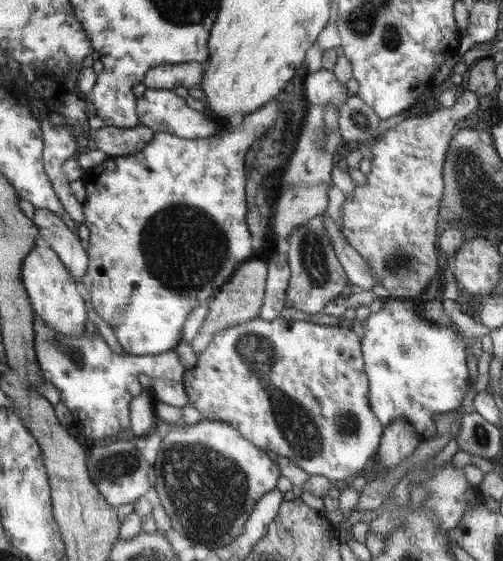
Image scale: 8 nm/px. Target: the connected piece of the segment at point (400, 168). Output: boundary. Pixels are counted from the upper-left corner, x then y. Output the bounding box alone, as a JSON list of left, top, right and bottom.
[342,89,480,300]

